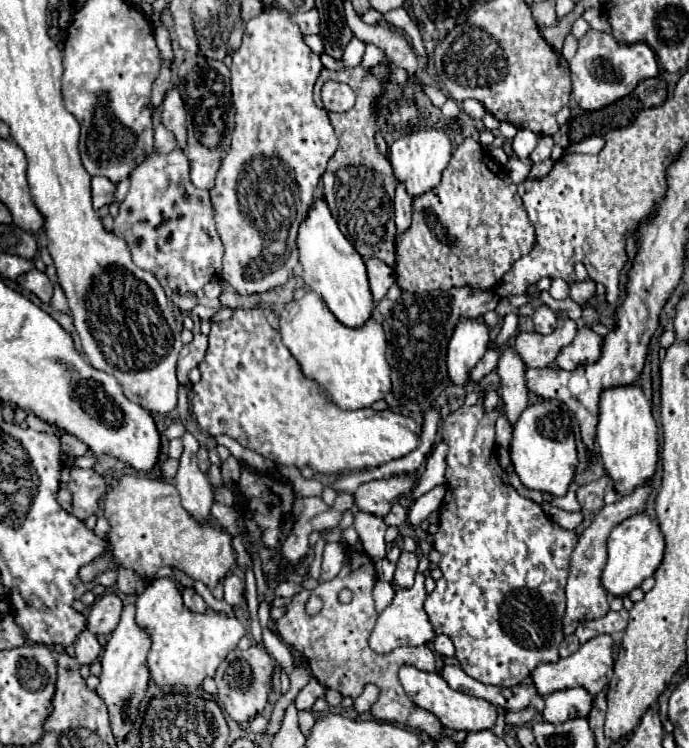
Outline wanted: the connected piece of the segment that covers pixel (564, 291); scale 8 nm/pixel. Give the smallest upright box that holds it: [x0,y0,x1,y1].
[550,279,570,299]

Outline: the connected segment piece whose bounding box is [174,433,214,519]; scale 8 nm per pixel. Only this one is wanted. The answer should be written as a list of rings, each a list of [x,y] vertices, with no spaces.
[[[186,433],[182,441],[184,441],[184,451],[180,457],[180,467],[174,477],[174,483],[180,491],[184,509],[196,519],[208,519],[214,501],[214,491],[206,473],[198,469],[198,459],[196,459],[198,441],[194,439],[192,433]]]

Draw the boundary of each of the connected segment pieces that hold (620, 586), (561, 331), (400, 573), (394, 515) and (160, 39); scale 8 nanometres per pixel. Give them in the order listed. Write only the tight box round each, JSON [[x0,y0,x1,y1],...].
[[602,513,664,597],[514,319,576,369],[394,551,418,589],[384,503,408,527],[156,21,172,61]]

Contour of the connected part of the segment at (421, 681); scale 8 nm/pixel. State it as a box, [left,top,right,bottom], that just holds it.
[400,665,496,731]

